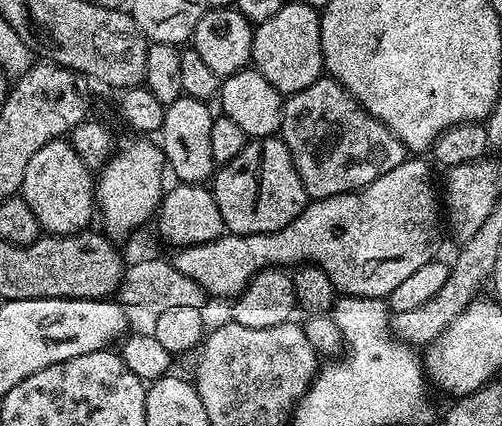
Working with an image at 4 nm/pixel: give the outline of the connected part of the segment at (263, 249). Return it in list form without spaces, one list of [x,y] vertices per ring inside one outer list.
[[[404,158],[401,166],[393,166],[393,170],[389,170],[389,174],[381,174],[381,178],[377,178],[373,182],[369,182],[369,186],[357,189],[356,192],[346,192],[345,194],[337,194],[330,196],[324,200],[311,200],[303,213],[297,218],[293,218],[293,222],[289,222],[289,226],[285,226],[276,232],[266,232],[265,234],[253,234],[252,236],[236,236],[234,234],[224,234],[217,237],[216,240],[210,240],[204,244],[194,244],[188,248],[178,249],[170,257],[171,265],[177,270],[181,270],[181,274],[193,278],[193,282],[197,282],[197,286],[203,288],[204,293],[208,297],[211,296],[228,296],[234,298],[240,292],[245,290],[245,286],[258,274],[262,268],[274,268],[276,266],[292,266],[315,265],[329,276],[329,280],[335,288],[336,293],[343,296],[364,296],[370,300],[378,300],[380,298],[390,297],[391,291],[402,282],[404,278],[409,278],[409,274],[414,274],[420,266],[425,266],[425,262],[436,259],[439,248],[439,220],[441,224],[441,196],[435,193],[435,180],[431,177],[432,165],[426,164],[423,158]]]

